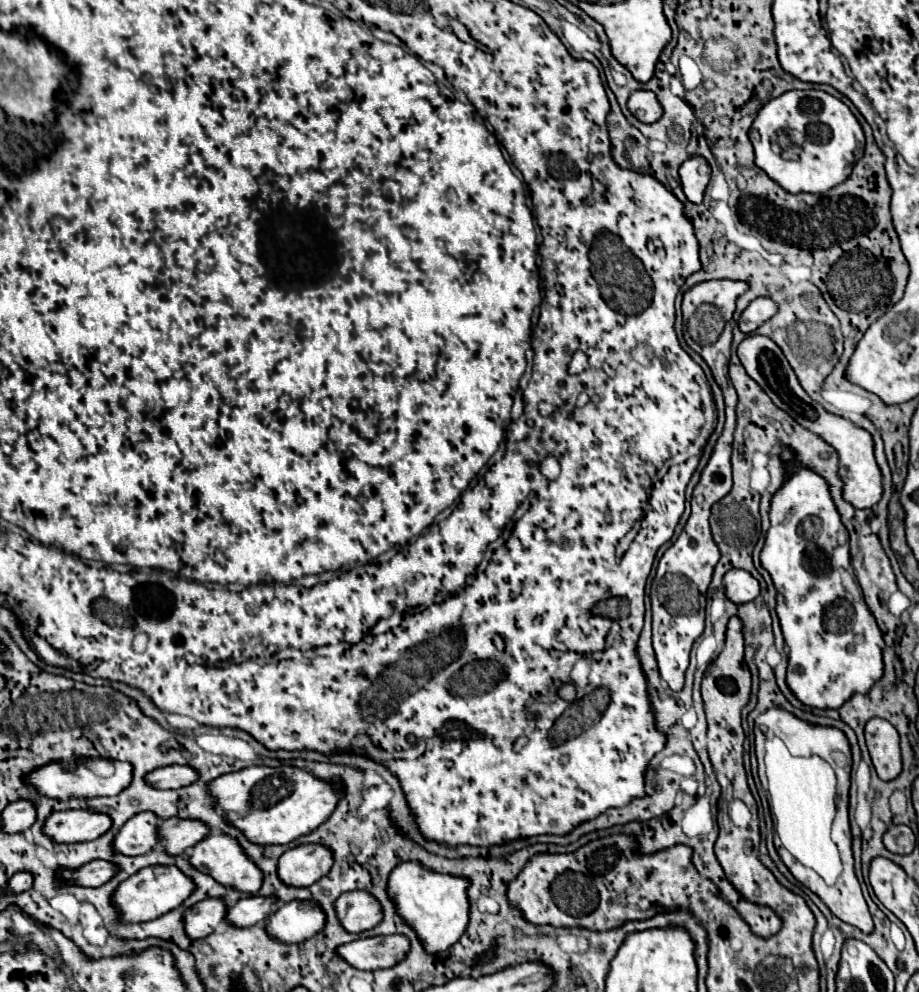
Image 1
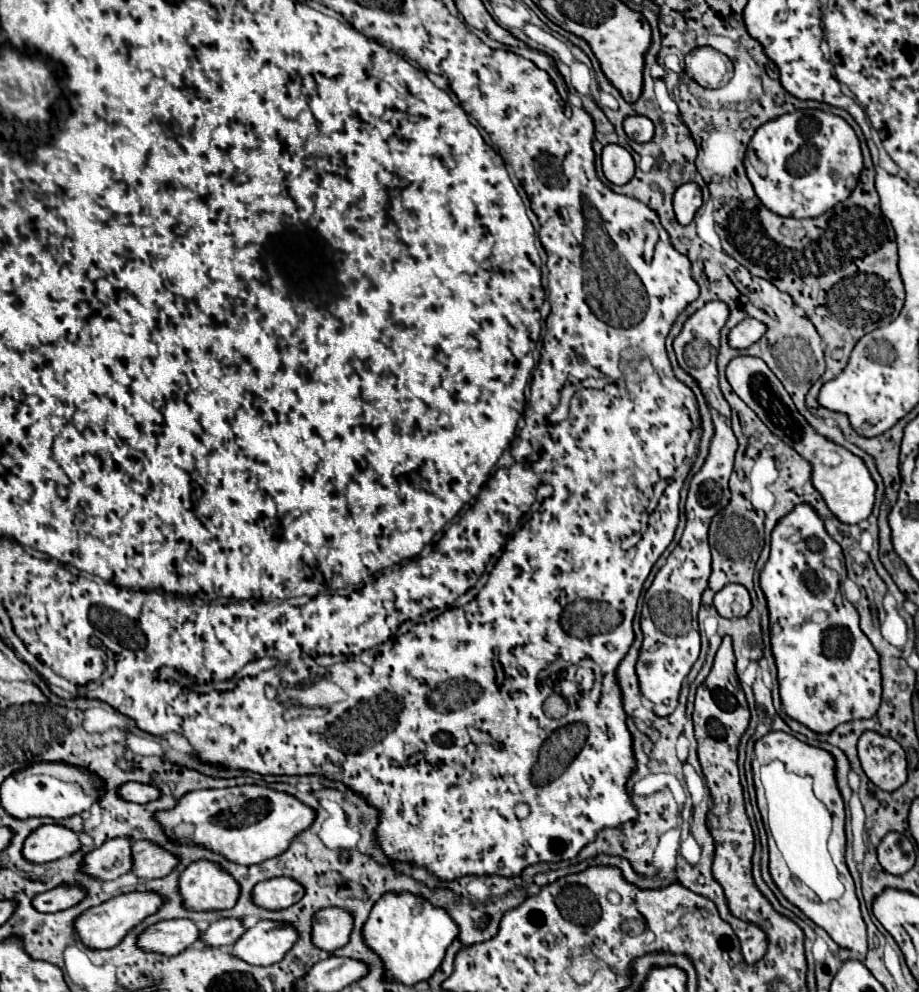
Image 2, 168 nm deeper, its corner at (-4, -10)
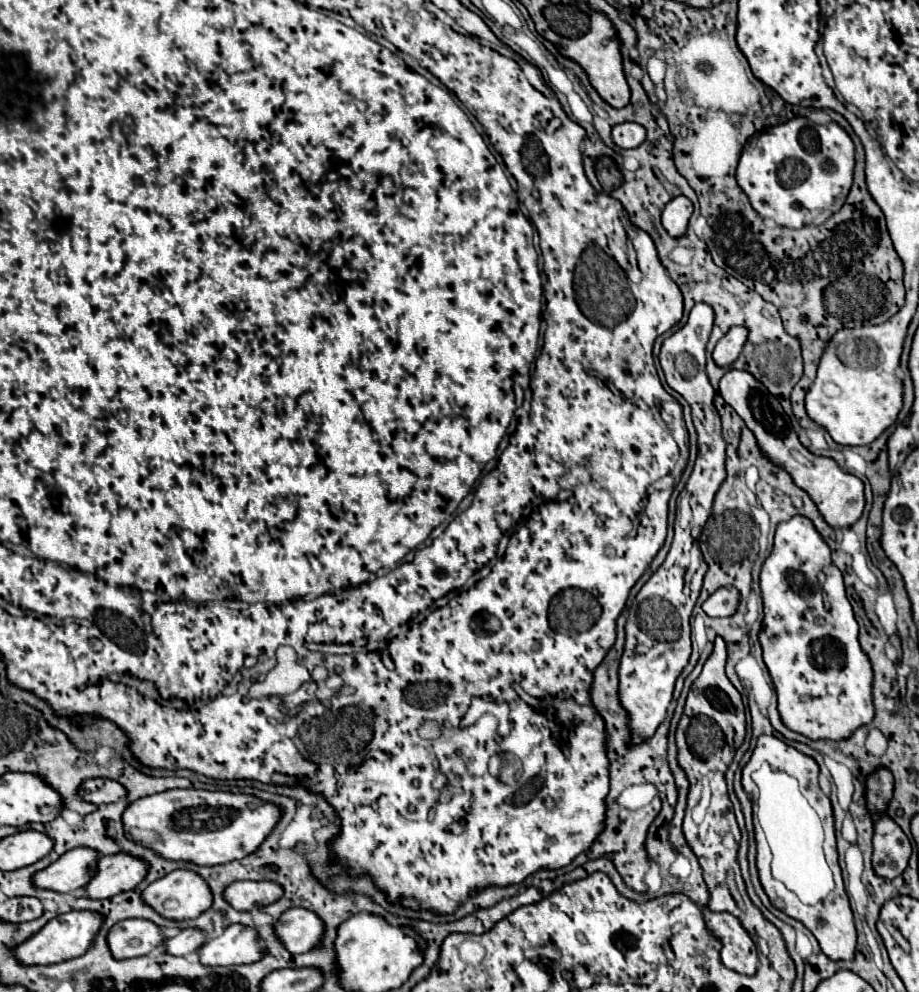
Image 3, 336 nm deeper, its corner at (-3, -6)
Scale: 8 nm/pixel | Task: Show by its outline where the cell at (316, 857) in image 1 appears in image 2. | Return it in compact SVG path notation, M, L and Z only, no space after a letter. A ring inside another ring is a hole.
M280 876L258 884L254 888L254 902L268 910L282 910L300 902L304 894L306 894L306 888L298 880Z

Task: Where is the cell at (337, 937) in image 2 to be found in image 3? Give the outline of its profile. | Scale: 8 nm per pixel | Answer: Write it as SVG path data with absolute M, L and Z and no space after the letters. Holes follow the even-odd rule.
M289 908L273 924L275 936L291 954L301 954L311 950L319 938L323 938L323 922L317 914L303 908Z

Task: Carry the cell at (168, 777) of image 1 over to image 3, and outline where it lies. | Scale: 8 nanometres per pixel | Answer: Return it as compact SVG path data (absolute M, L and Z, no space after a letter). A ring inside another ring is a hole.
M107 778L85 780L85 782L79 786L79 796L81 796L85 802L91 802L91 804L117 802L117 800L123 798L125 794L127 794L127 790L123 790L123 786L119 786L119 782L107 780Z

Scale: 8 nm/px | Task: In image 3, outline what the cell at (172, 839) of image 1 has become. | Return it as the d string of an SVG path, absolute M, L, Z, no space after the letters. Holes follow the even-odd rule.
M127 854L101 856L95 876L85 886L85 898L103 900L131 890L143 880L143 874L147 874L147 866L139 858L127 858Z

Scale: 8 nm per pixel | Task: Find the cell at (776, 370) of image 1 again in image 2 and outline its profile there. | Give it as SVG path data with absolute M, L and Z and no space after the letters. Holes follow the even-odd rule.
M736 356L728 368L726 378L734 392L760 416L760 420L786 444L790 444L800 456L804 456L812 464L812 484L820 490L828 508L846 524L860 524L866 520L876 502L876 482L872 480L864 460L844 446L832 442L830 438L818 434L810 422L796 410L790 394L778 380L778 376L768 368L762 358L756 356Z

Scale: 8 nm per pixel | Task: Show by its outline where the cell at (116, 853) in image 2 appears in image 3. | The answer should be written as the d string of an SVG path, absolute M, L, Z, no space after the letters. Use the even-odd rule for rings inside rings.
M69 850L57 862L35 872L31 876L31 884L39 890L51 890L61 894L75 892L77 888L83 888L87 884L87 878L91 878L91 870L95 870L97 858L99 854L95 854L95 850Z

